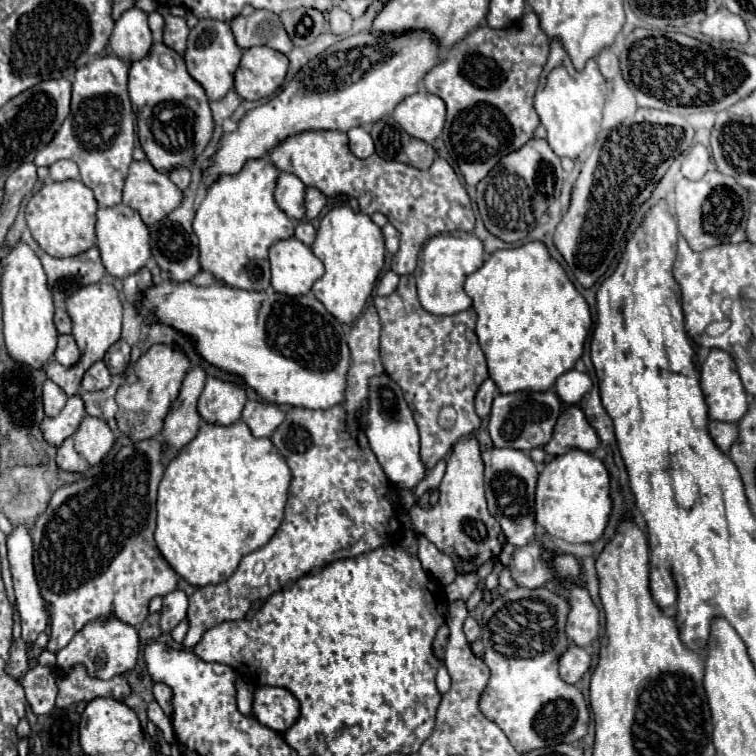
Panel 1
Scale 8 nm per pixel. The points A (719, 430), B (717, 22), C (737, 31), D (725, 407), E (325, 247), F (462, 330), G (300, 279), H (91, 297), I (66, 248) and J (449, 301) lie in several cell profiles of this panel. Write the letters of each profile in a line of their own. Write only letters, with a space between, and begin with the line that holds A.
A
B C
D
E
F
G
H
I
J

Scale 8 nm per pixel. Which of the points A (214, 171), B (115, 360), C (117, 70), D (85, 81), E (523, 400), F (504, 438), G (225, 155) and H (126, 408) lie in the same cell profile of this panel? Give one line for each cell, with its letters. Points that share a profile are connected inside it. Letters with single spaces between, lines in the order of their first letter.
A G
B
C D
E F
H

